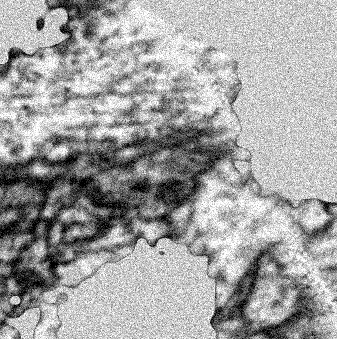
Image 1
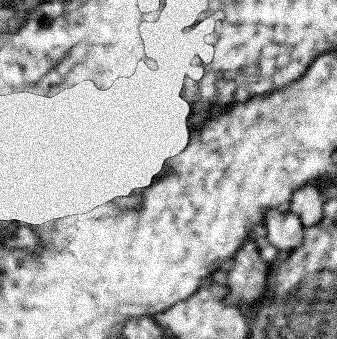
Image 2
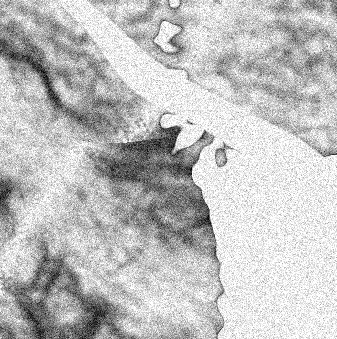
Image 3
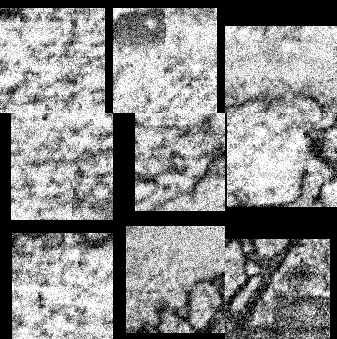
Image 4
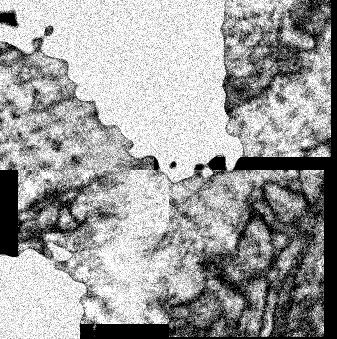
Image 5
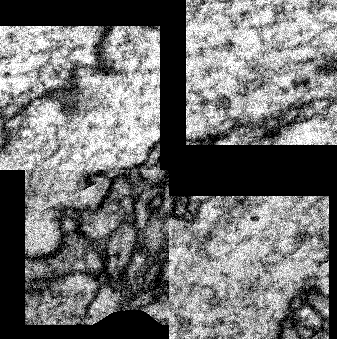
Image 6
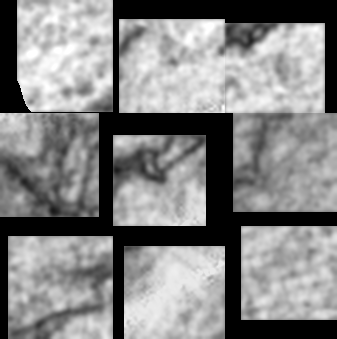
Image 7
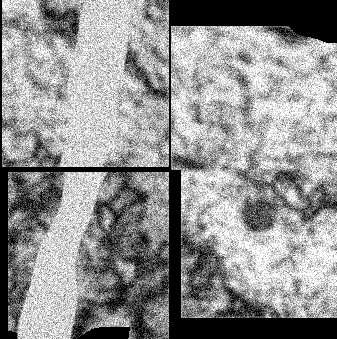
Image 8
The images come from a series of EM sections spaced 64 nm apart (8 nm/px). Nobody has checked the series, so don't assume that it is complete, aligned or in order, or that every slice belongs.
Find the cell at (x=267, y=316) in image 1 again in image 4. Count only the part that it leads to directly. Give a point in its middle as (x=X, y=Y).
(x=229, y=277)

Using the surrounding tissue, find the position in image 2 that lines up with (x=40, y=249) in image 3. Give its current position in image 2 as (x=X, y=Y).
(x=262, y=213)

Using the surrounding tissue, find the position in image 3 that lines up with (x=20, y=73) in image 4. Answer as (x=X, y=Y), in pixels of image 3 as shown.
(x=334, y=53)

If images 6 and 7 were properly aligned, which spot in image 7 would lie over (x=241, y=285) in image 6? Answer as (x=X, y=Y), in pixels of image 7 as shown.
(x=160, y=338)

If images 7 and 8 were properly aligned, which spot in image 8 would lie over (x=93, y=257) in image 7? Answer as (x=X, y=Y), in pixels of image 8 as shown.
(x=181, y=148)

